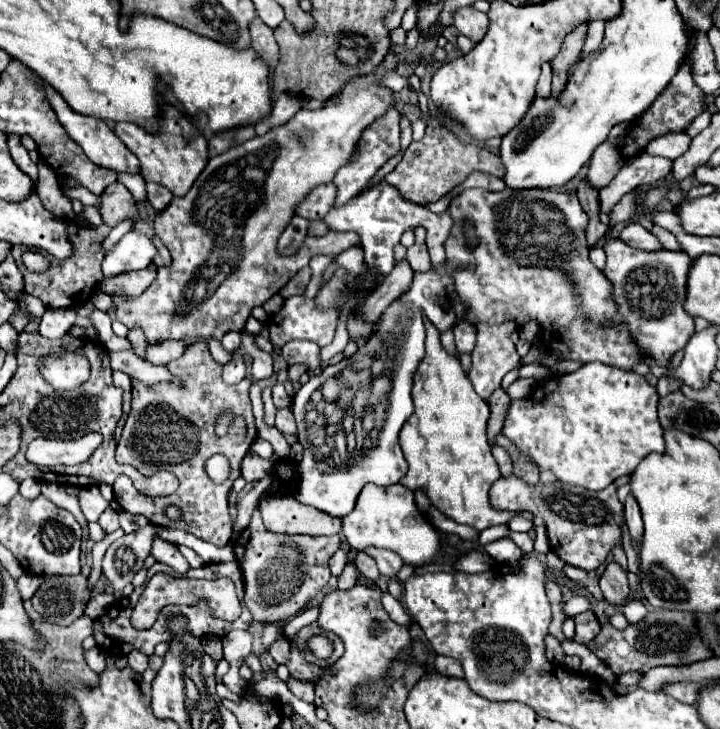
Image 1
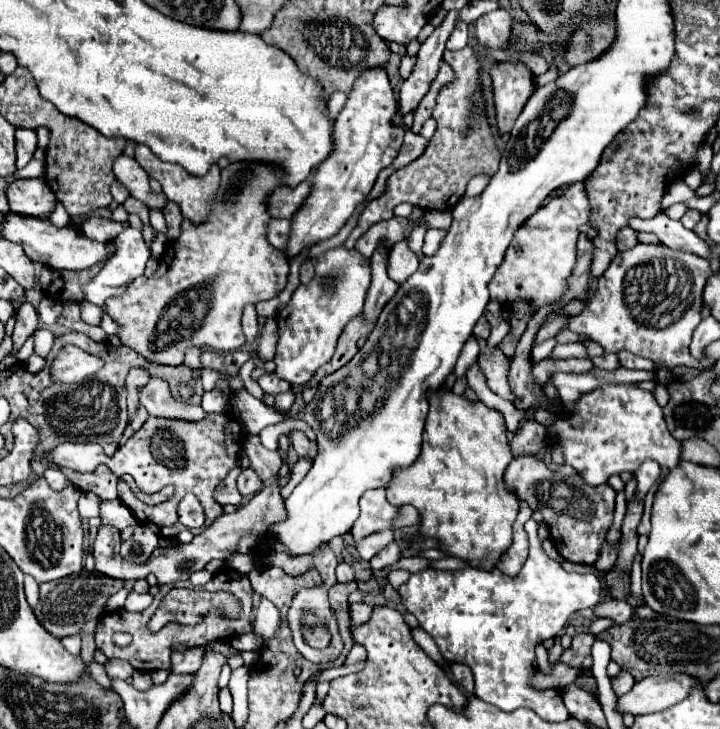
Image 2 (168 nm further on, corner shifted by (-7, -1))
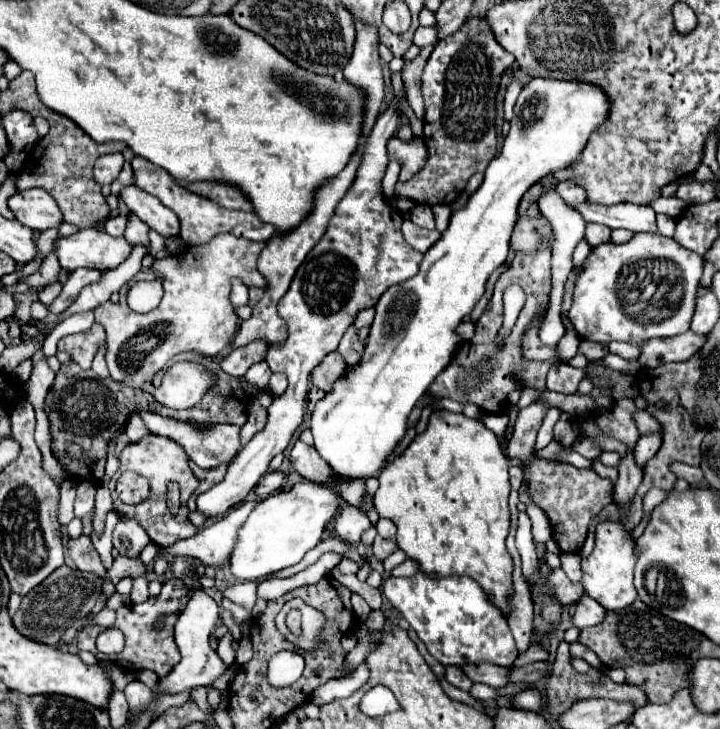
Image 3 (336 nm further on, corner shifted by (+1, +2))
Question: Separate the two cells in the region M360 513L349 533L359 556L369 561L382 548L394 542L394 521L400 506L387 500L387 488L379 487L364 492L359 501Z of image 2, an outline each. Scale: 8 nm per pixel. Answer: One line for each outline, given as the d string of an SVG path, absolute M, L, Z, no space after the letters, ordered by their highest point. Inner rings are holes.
M379 487L364 492L359 507L358 519L349 531L354 543L380 530L396 530L394 521L400 515L400 506L392 505L387 500L387 488Z
M380 530L378 533L372 533L368 537L363 538L363 541L355 542L354 545L360 554L359 556L363 560L369 561L382 548L391 545L394 540L394 535L391 530Z

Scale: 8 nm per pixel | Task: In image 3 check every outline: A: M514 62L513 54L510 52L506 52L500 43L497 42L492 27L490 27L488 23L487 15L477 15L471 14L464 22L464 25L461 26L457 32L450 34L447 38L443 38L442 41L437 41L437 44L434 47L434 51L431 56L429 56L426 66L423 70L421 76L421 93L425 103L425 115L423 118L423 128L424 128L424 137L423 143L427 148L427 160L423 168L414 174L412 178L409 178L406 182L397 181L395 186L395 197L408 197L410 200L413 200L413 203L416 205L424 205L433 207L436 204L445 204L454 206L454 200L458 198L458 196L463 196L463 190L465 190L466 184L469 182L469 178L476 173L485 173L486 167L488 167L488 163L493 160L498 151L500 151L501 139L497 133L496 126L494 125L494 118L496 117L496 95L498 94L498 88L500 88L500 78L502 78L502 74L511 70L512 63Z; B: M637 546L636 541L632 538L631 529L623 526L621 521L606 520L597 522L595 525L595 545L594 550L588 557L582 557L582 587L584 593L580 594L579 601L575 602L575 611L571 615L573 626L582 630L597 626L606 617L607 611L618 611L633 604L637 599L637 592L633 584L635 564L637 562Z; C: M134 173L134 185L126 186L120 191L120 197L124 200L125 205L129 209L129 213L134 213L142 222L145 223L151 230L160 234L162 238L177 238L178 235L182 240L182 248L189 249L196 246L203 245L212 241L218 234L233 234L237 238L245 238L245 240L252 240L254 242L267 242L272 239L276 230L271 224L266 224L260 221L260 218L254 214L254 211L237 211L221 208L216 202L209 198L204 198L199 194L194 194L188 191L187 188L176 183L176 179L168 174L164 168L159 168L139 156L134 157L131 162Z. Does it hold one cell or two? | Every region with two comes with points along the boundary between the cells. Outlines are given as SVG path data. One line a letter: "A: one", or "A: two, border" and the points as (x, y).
A: one
B: two, border (584, 591), (596, 601), (607, 610)
C: two, border (134, 185), (154, 195), (175, 215), (179, 221), (179, 235)

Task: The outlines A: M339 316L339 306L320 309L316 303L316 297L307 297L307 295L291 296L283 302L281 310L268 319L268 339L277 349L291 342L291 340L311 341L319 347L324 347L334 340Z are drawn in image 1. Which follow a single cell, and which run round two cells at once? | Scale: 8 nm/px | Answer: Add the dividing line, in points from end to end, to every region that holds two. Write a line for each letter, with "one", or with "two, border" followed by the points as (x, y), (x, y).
A: one

